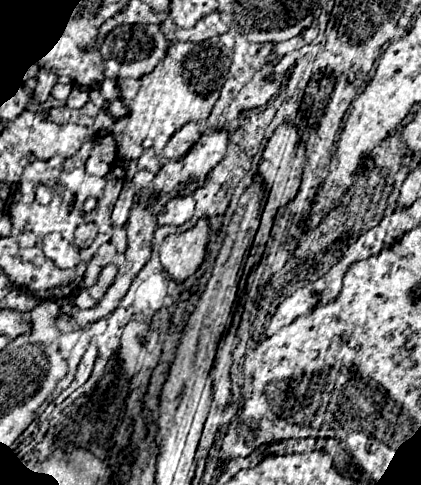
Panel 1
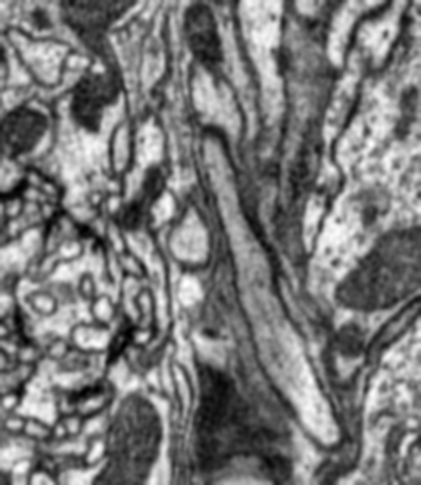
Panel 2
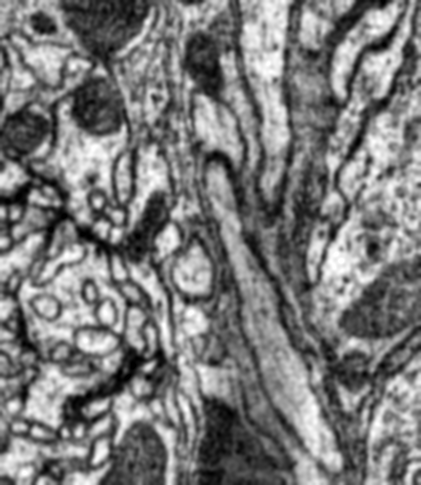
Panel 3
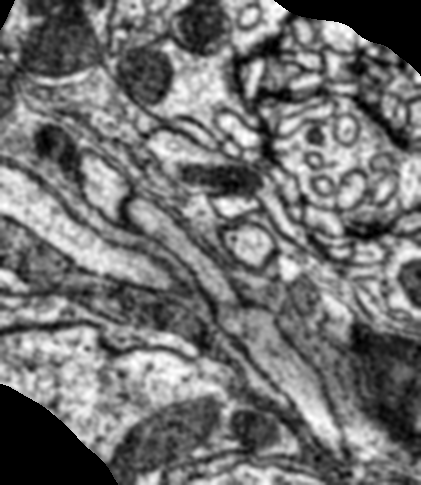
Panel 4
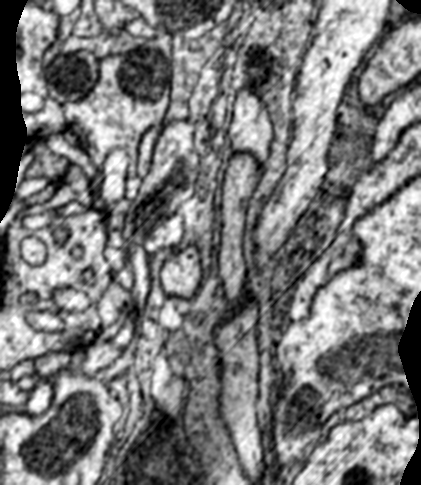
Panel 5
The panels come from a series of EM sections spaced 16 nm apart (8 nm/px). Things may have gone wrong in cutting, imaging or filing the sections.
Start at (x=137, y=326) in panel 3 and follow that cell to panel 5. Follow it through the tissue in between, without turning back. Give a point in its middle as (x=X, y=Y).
(x=110, y=305)

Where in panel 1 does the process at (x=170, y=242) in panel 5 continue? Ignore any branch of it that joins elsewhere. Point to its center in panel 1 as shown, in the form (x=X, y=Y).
(x=179, y=211)

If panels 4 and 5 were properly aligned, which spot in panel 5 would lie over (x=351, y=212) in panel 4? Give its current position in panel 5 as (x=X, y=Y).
(x=85, y=315)

